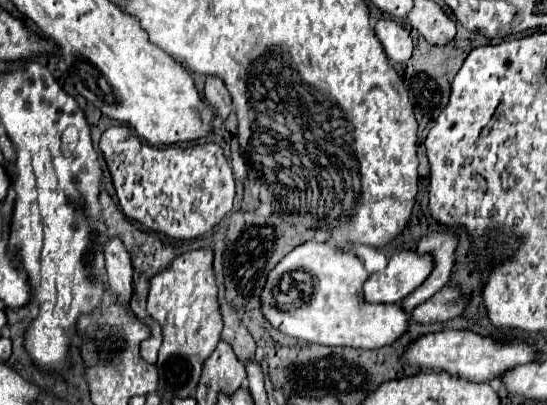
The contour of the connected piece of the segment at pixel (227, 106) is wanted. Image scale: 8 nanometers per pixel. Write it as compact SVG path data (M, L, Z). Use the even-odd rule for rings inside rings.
M209 76L209 78L207 78L203 96L205 96L205 102L207 102L211 108L215 108L217 118L225 120L225 118L229 116L229 112L231 112L231 96L229 96L225 84L223 84L219 78L215 78L215 76Z

